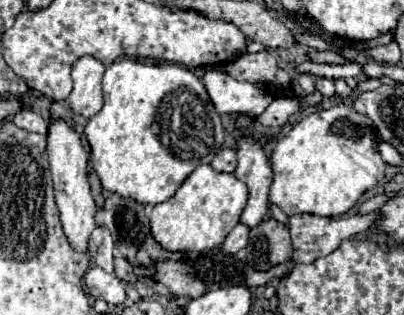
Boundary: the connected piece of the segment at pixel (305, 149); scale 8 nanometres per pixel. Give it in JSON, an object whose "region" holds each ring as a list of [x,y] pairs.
{"region":[[[338,104],[302,118],[290,132],[278,138],[270,156],[274,182],[270,202],[288,216],[340,216],[356,200],[384,178],[384,160],[376,148],[372,122],[350,106]]]}

